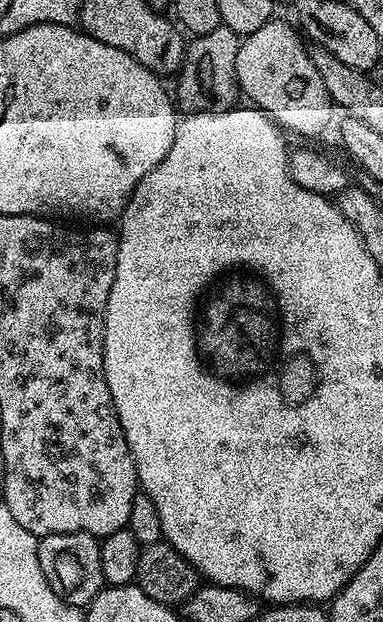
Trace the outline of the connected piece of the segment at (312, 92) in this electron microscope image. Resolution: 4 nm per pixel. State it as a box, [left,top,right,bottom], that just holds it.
[236,18,334,136]

